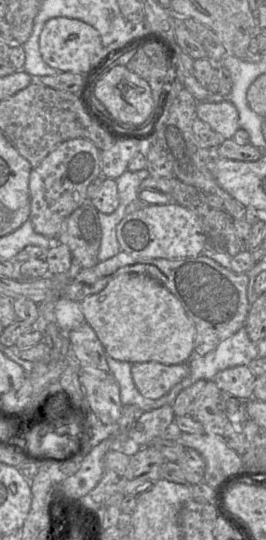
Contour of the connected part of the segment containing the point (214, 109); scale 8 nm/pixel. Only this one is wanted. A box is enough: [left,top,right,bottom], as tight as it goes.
[196,100,240,139]

